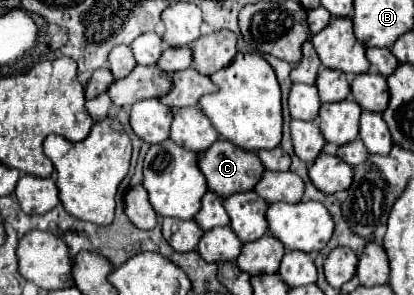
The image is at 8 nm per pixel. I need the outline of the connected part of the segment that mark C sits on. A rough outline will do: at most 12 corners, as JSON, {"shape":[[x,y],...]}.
{"shape":[[217,139],[197,159],[209,191],[251,191],[257,153]]}

